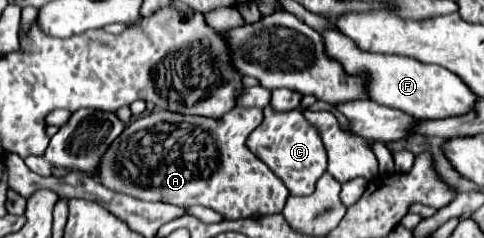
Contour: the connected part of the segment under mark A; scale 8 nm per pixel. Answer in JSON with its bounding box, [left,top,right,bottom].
[99,107,289,219]

